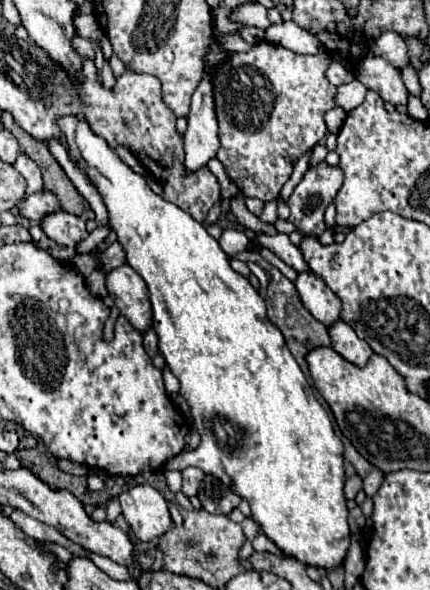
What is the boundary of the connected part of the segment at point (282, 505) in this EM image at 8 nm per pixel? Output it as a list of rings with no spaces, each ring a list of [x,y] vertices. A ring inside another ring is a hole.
[[[62,117],[58,119],[60,129],[66,135],[68,141],[68,153],[70,157],[74,157],[78,161],[78,167],[88,175],[88,179],[94,183],[94,187],[100,191],[108,213],[110,213],[110,225],[112,229],[118,233],[118,241],[124,245],[126,249],[126,263],[146,281],[148,293],[150,293],[150,303],[152,303],[152,327],[158,335],[158,349],[166,359],[168,369],[174,373],[174,377],[180,381],[180,395],[188,401],[190,405],[190,417],[192,417],[192,427],[200,433],[202,443],[198,445],[198,449],[194,451],[182,451],[180,455],[176,455],[172,461],[166,463],[166,469],[178,469],[184,471],[186,467],[198,467],[204,473],[210,473],[214,477],[218,477],[222,483],[226,483],[236,495],[248,499],[250,507],[252,507],[252,519],[262,527],[262,531],[266,533],[266,537],[270,541],[274,541],[286,555],[308,563],[308,565],[318,565],[322,569],[332,569],[336,565],[340,565],[346,557],[346,551],[350,547],[350,529],[348,529],[348,509],[346,509],[346,499],[342,493],[344,487],[344,461],[342,461],[342,441],[336,437],[330,417],[324,411],[324,407],[318,403],[318,399],[314,397],[300,365],[296,363],[296,359],[292,357],[292,353],[288,351],[284,337],[280,335],[280,329],[276,325],[270,323],[270,319],[266,317],[266,303],[260,297],[260,293],[250,285],[250,281],[246,277],[242,277],[240,273],[236,273],[230,267],[230,259],[228,255],[222,251],[222,247],[218,245],[218,241],[214,237],[210,237],[204,229],[202,223],[194,221],[186,211],[182,211],[178,205],[162,199],[160,195],[152,193],[152,189],[146,185],[144,175],[134,173],[128,165],[124,165],[120,161],[120,157],[108,147],[108,143],[94,135],[88,127],[88,123],[80,123],[76,117]]]

